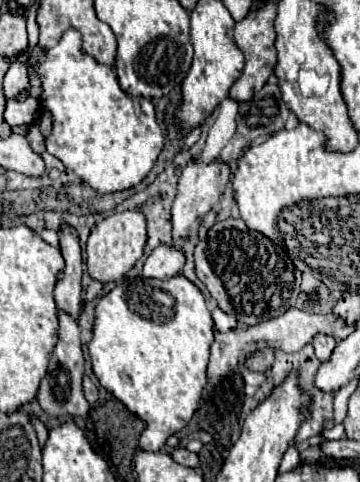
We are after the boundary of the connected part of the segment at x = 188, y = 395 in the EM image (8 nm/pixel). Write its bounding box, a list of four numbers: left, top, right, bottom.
[87,276,213,450]

